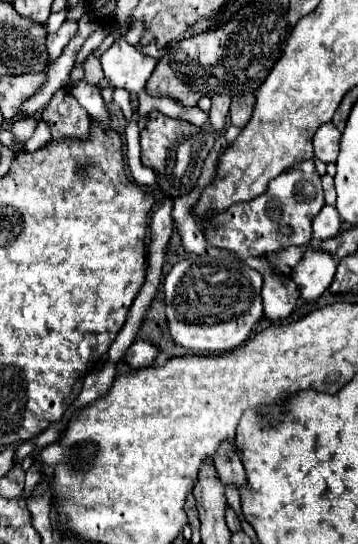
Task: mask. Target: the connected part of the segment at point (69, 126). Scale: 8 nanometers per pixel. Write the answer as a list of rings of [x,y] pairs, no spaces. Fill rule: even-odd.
[[[61,93],[61,97],[53,97],[41,115],[41,119],[51,129],[51,139],[61,137],[89,137],[89,123],[91,117],[87,111],[69,95]]]

